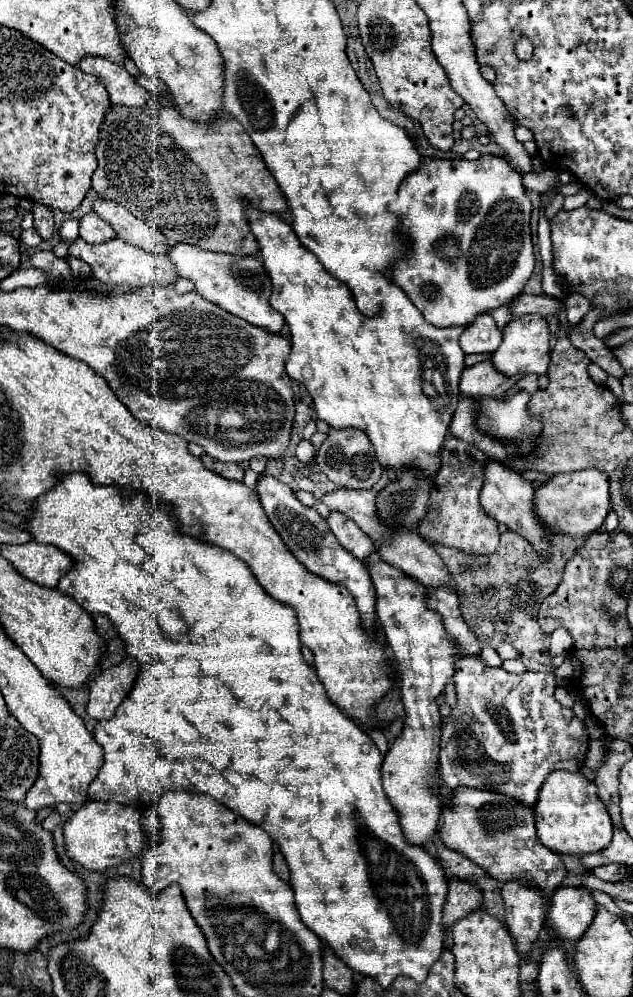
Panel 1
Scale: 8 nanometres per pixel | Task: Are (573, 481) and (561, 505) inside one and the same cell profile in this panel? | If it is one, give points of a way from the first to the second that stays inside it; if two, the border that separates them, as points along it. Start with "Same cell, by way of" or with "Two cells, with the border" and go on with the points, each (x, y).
Same cell, by way of (569, 495)

